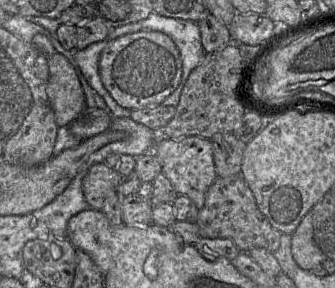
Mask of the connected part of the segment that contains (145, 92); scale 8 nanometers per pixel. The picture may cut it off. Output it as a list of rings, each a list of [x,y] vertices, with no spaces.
[[[139,31],[110,41],[102,50],[99,74],[114,100],[130,110],[161,104],[179,86],[182,60],[174,41],[160,31]]]

